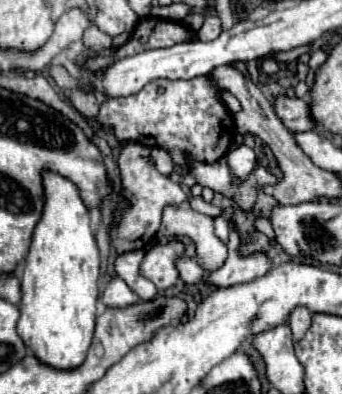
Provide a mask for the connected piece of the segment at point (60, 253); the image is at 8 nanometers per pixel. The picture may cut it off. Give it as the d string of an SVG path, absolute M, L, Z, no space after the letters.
M43 170L45 206L41 220L33 230L25 270L21 278L21 318L17 334L41 358L53 366L79 366L85 360L95 330L100 255L91 232L89 210L83 204L77 186L61 174Z

